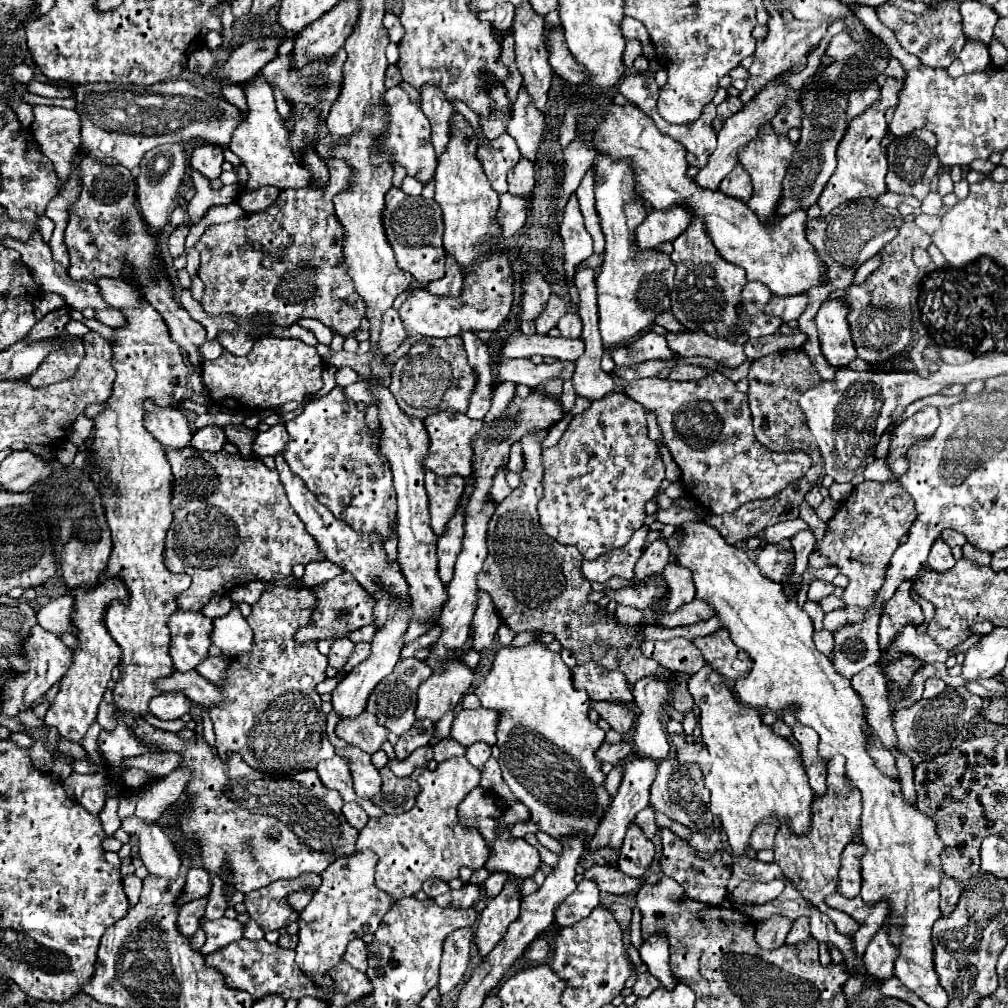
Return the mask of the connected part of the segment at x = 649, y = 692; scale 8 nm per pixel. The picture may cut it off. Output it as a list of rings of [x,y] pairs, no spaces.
[[[638,680],[632,690],[634,702],[640,708],[640,716],[634,728],[634,750],[640,756],[652,760],[662,760],[668,756],[670,744],[662,728],[662,718],[666,716],[662,702],[666,702],[672,686],[672,680],[668,680],[668,684],[656,684],[656,680]]]

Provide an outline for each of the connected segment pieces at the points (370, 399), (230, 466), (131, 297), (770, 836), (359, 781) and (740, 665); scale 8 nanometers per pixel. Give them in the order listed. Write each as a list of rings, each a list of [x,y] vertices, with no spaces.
[[[362,380],[346,387],[344,389],[344,393],[345,392],[345,395],[352,399],[355,403],[364,402],[367,405],[371,405],[376,404],[377,402],[369,386],[362,382]]]
[[[184,448],[184,452],[166,452],[166,456],[172,464],[174,476],[174,520],[166,534],[164,564],[170,572],[182,572],[192,578],[190,588],[176,596],[176,604],[180,608],[202,610],[202,606],[206,606],[216,594],[228,596],[232,588],[252,580],[282,580],[292,574],[296,564],[306,566],[308,562],[326,558],[316,540],[306,532],[302,520],[296,516],[296,512],[292,512],[278,472],[268,470],[262,460],[244,460],[242,456],[232,456],[228,452],[200,456],[200,452],[192,452],[192,448]]]
[[[100,278],[96,282],[102,298],[112,306],[112,308],[126,308],[126,306],[136,306],[142,302],[142,296],[138,290],[128,286],[124,280],[114,280],[114,278]]]
[[[766,818],[766,820],[758,822],[756,830],[754,830],[754,832],[752,832],[752,836],[750,836],[752,850],[760,852],[760,850],[766,850],[766,848],[772,848],[776,828],[778,828],[778,822],[776,822],[774,818]]]
[[[346,746],[346,748],[336,748],[338,756],[348,758],[348,766],[352,772],[352,782],[354,790],[362,798],[372,798],[380,790],[380,774],[370,762],[370,754],[362,752],[358,746]]]
[[[726,628],[704,636],[704,638],[694,638],[694,646],[702,652],[704,660],[712,664],[726,680],[740,680],[748,674],[750,668],[750,656],[736,648],[730,640],[730,632]]]

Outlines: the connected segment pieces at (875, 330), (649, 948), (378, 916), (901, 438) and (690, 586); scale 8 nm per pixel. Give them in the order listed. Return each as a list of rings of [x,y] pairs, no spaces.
[[[906,222],[900,226],[896,238],[880,250],[882,264],[866,278],[864,284],[850,286],[846,290],[844,304],[850,308],[848,326],[856,346],[856,356],[860,360],[872,364],[888,362],[904,352],[904,348],[910,344],[912,315],[918,312],[919,291],[915,290],[920,288],[922,278],[930,272],[951,268],[940,250],[937,253],[937,249],[934,249],[932,257],[929,248],[924,249],[922,246],[930,246],[930,236],[916,224]]]
[[[654,934],[654,936],[648,936],[642,946],[640,946],[640,958],[642,962],[648,966],[648,972],[660,980],[660,984],[666,988],[666,990],[674,990],[676,984],[680,982],[672,970],[670,970],[670,954],[668,954],[668,938],[664,934]]]
[[[370,850],[352,852],[348,856],[336,858],[334,864],[320,874],[322,886],[316,890],[310,904],[300,912],[296,964],[320,986],[332,986],[326,970],[340,962],[348,940],[366,934],[368,928],[374,928],[376,932],[384,914],[390,910],[390,906],[394,906],[390,894],[378,890],[374,884],[376,864],[378,856]]]
[[[927,406],[918,414],[902,420],[892,430],[890,450],[888,450],[888,466],[896,476],[902,476],[908,470],[908,450],[918,446],[922,440],[930,438],[940,424],[939,412],[936,407]]]
[[[668,564],[662,572],[666,584],[666,598],[662,602],[662,610],[666,614],[676,612],[682,604],[694,600],[694,582],[688,568],[680,568],[678,564]]]

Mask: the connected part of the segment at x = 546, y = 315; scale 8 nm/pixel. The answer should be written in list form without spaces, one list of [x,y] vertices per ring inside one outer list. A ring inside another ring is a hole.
[[[550,296],[548,306],[536,320],[536,334],[548,334],[564,314],[566,314],[566,304],[558,296]]]

